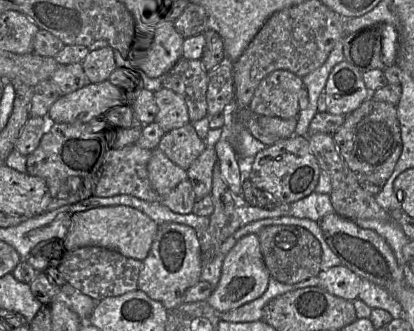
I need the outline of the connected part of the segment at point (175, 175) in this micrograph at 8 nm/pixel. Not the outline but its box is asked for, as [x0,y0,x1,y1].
[148,148,188,194]

